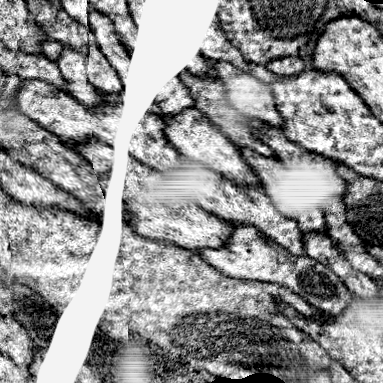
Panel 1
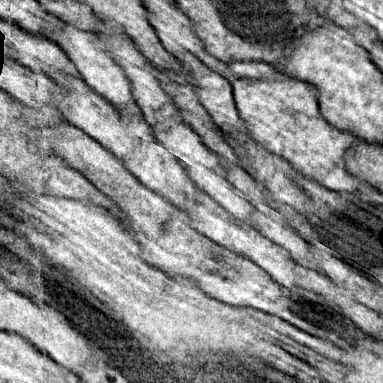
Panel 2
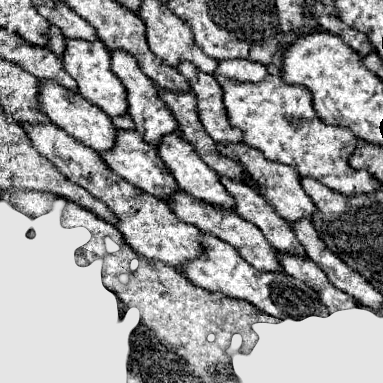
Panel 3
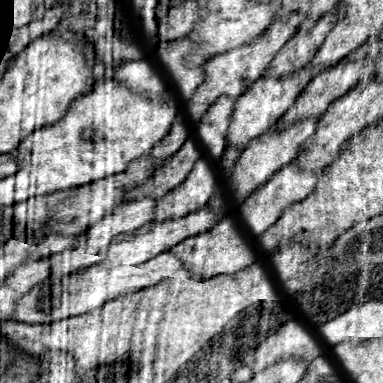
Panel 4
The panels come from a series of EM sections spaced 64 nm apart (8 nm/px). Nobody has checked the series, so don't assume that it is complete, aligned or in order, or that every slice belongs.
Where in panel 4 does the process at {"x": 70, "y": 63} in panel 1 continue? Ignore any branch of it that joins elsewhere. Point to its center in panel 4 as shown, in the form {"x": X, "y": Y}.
{"x": 256, "y": 111}

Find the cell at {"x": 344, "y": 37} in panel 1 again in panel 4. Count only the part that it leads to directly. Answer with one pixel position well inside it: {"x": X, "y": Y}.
{"x": 33, "y": 90}

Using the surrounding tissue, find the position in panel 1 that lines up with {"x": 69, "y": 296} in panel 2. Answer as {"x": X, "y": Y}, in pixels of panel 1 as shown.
{"x": 37, "y": 307}

